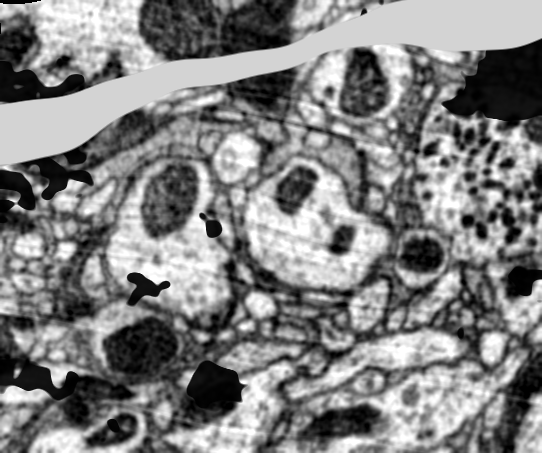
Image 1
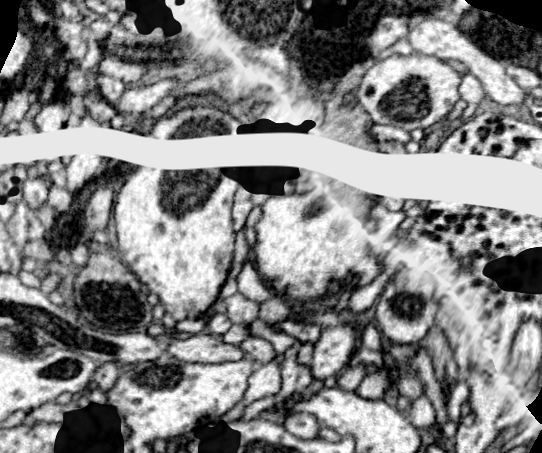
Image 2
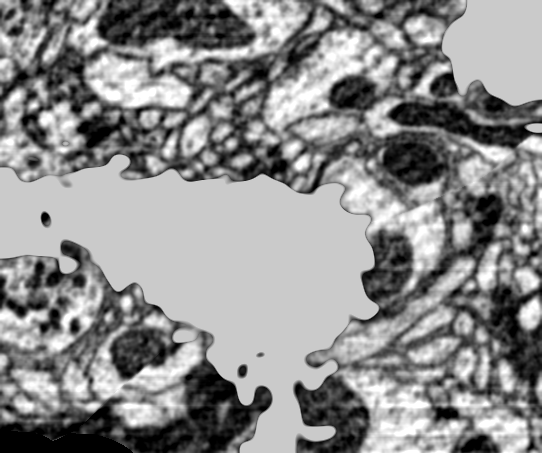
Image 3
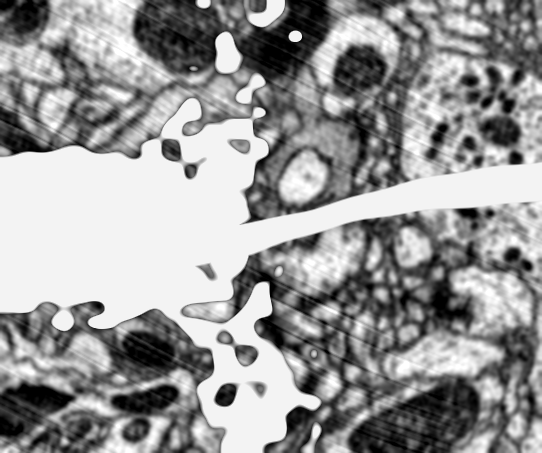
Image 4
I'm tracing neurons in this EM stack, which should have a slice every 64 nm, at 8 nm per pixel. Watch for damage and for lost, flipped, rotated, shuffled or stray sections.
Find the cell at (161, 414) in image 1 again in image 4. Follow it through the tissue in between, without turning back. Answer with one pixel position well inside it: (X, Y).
(175, 440)

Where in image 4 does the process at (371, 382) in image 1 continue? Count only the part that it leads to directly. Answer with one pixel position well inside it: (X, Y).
(354, 398)

